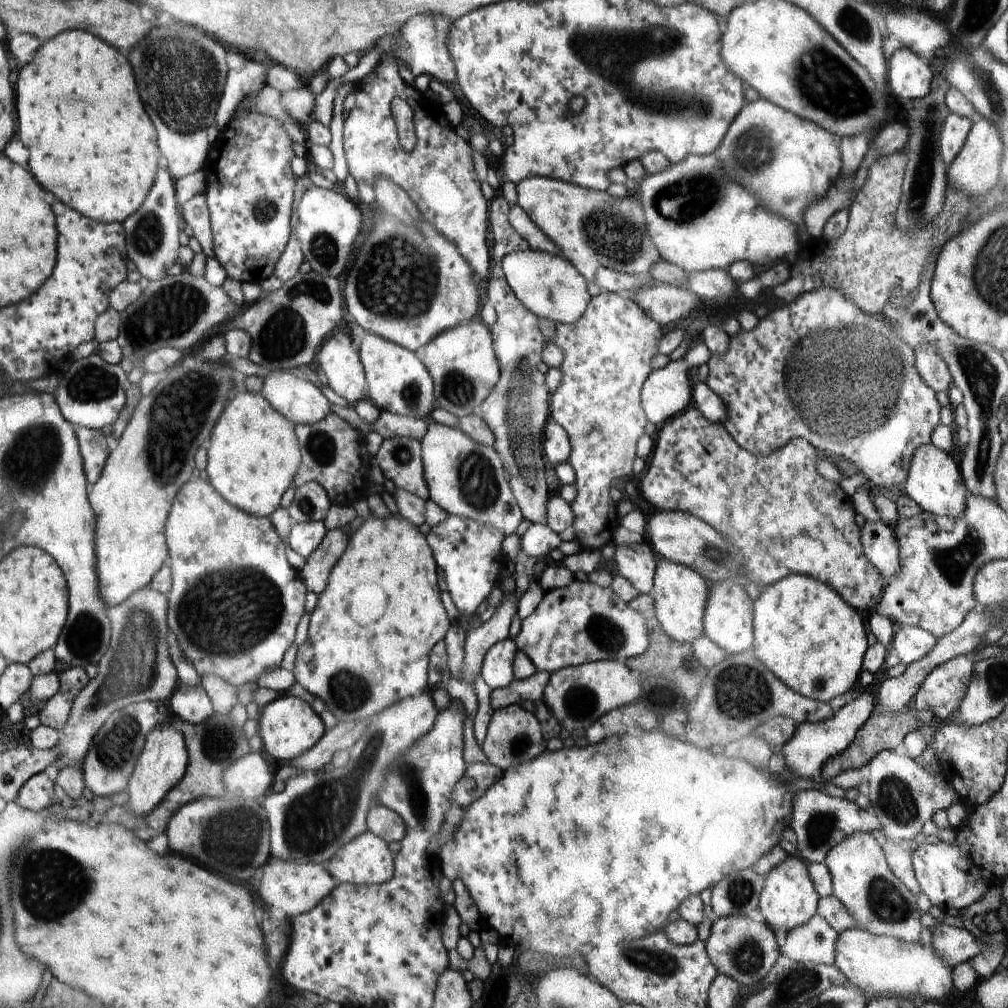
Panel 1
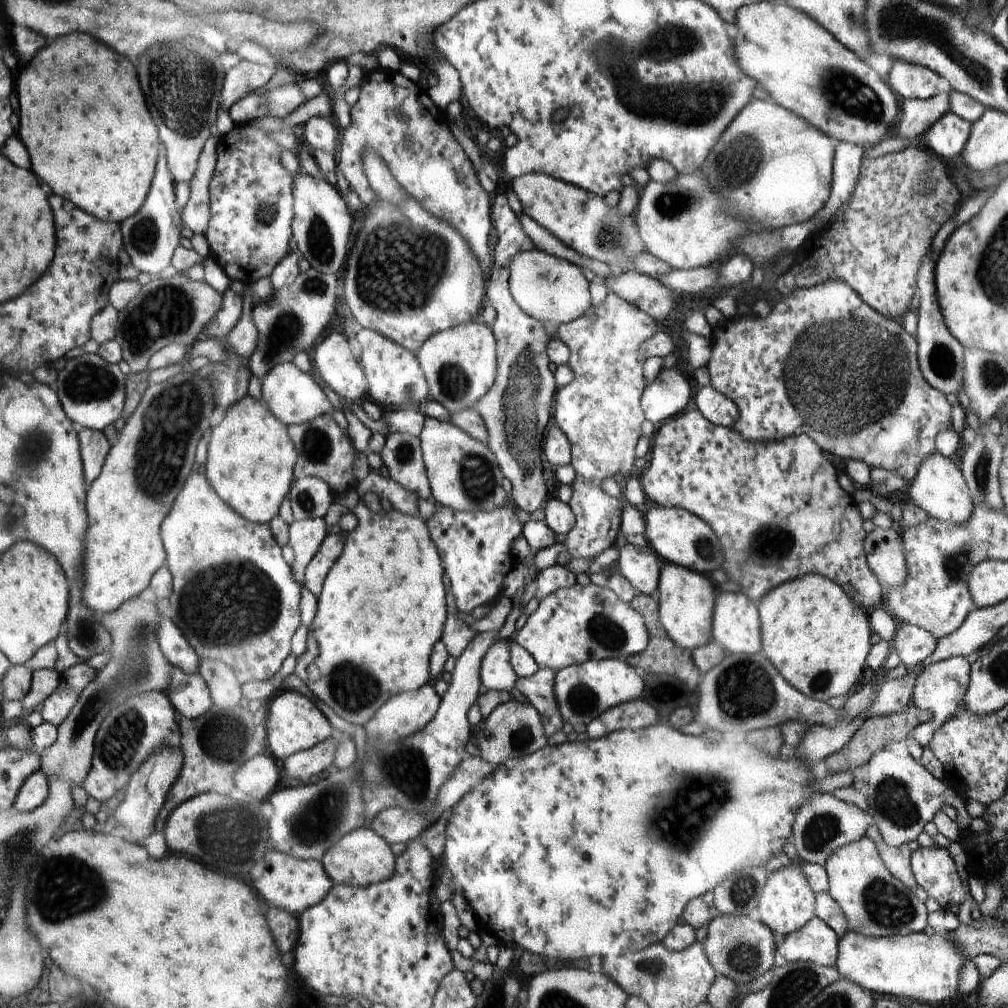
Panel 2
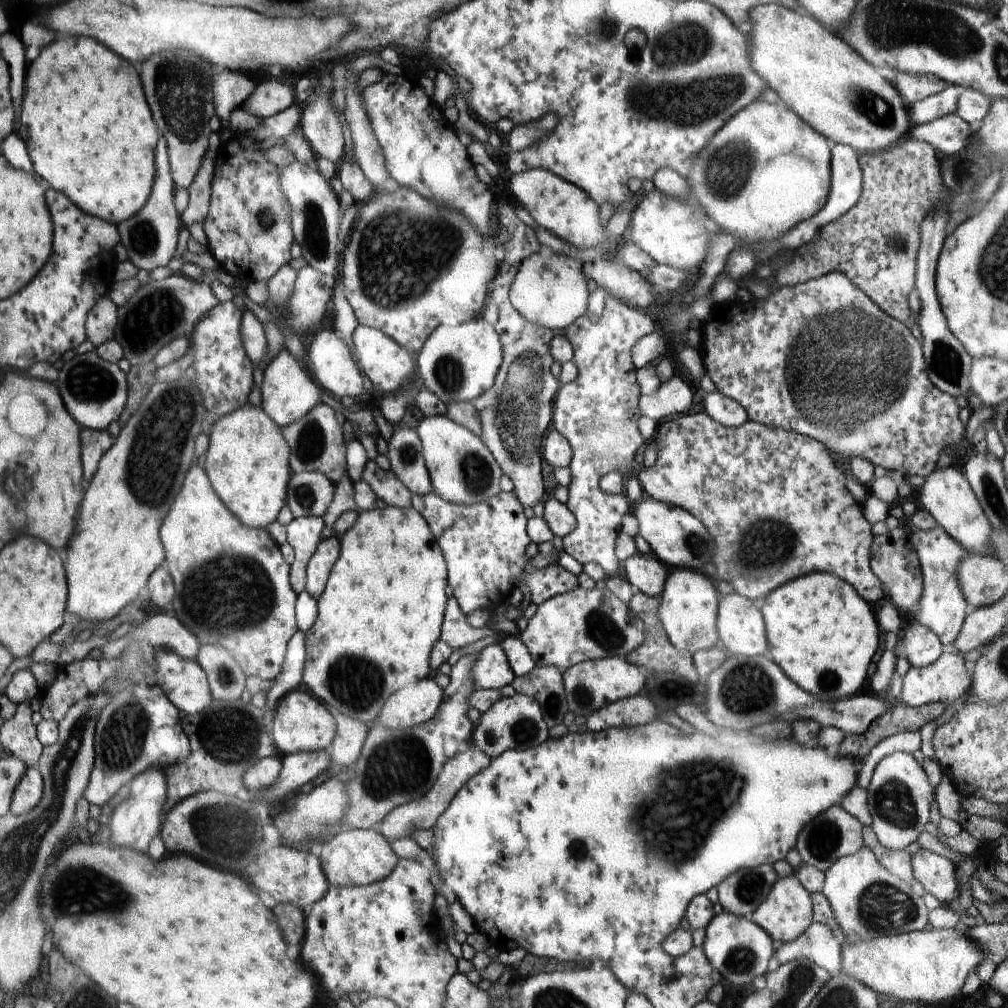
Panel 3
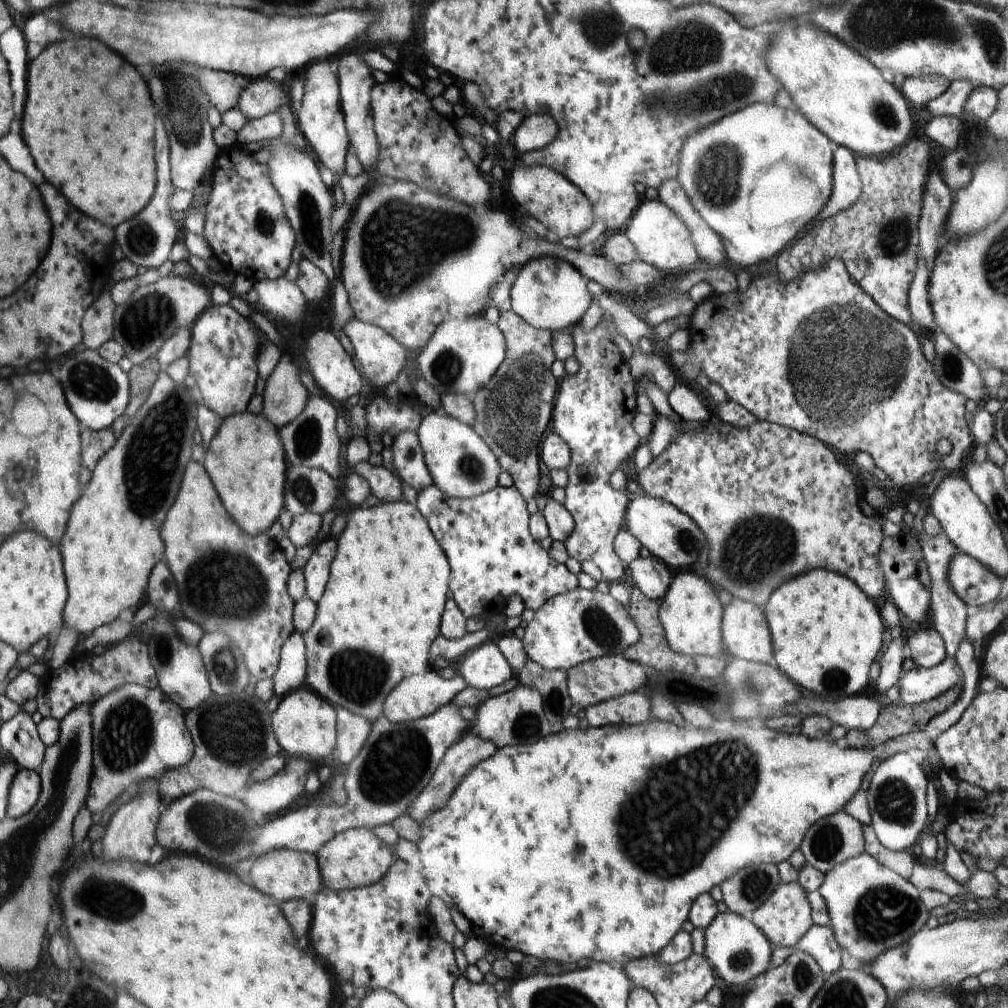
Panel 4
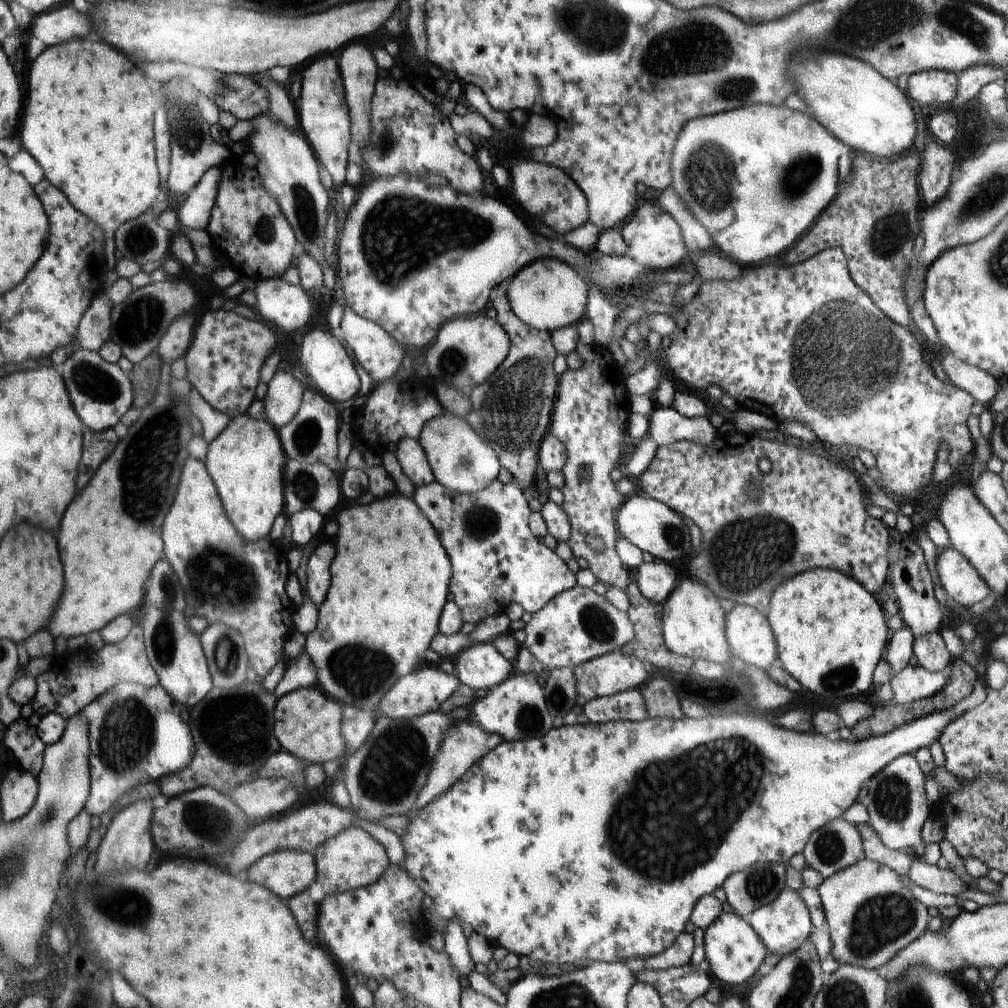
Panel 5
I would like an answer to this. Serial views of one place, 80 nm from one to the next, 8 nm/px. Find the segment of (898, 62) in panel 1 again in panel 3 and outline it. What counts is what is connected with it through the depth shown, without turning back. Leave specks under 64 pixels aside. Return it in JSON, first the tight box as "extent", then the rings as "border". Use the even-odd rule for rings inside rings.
{"extent":[894,71,946,103],"border":[[[898,71],[894,86],[902,98],[906,98],[908,102],[913,103],[939,93],[946,86],[946,82],[934,75],[908,74]]]}

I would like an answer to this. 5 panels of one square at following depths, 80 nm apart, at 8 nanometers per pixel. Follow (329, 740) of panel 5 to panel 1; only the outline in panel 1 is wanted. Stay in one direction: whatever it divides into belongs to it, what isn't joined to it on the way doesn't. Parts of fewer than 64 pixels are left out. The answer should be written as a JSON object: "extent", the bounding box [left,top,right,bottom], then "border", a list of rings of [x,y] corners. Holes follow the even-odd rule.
{"extent":[258,693,324,761],"border":[[[287,693],[261,707],[258,722],[258,735],[262,739],[264,752],[270,754],[274,760],[294,761],[312,749],[324,734],[324,724],[318,718],[318,714],[304,700]]]}

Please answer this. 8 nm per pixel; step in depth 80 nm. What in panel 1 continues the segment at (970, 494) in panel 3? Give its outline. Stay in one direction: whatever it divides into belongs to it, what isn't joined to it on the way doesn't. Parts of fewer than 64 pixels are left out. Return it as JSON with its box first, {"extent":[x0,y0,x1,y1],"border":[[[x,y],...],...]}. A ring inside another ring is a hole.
{"extent":[901,442,968,517],"border":[[[932,442],[920,445],[914,451],[906,482],[901,489],[918,503],[922,511],[949,517],[959,516],[964,510],[965,494],[968,493],[953,452],[938,449]]]}

